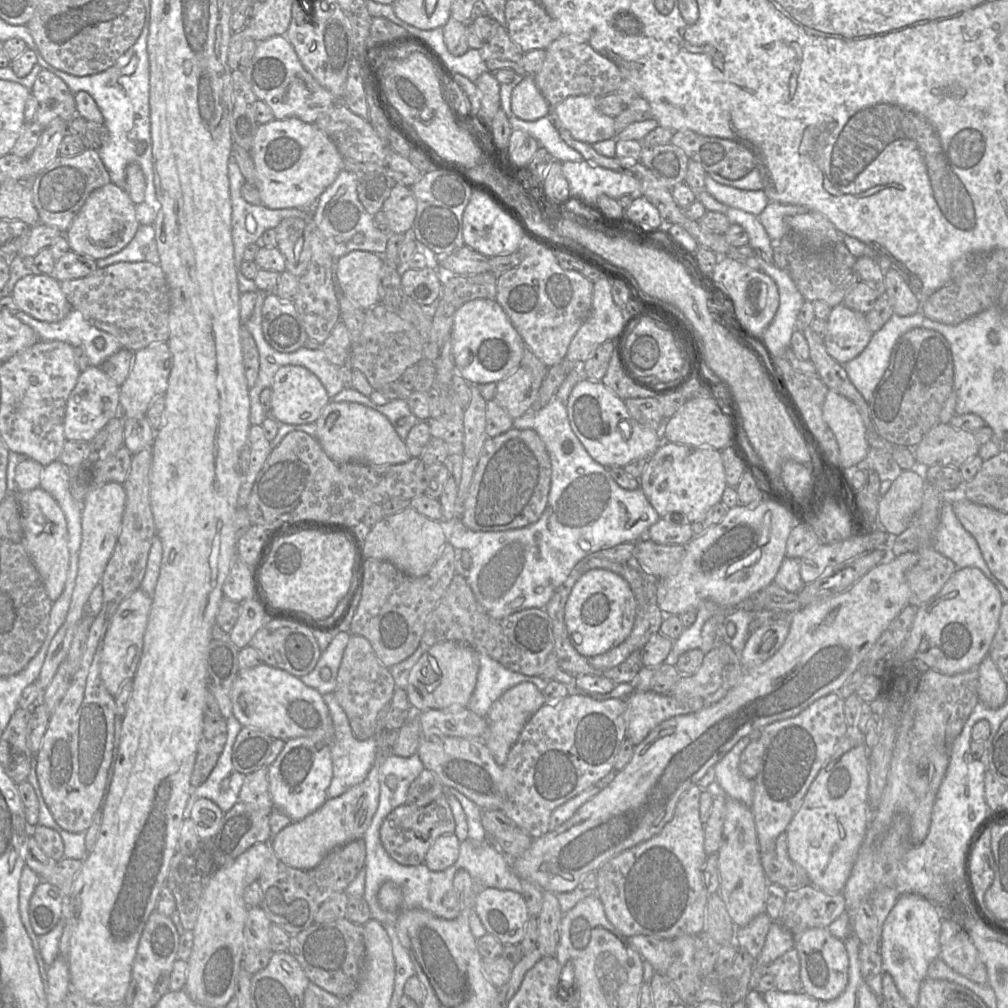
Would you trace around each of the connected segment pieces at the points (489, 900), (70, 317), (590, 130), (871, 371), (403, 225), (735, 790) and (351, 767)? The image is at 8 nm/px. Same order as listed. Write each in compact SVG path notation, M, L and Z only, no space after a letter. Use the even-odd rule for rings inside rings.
M486 888L476 896L475 912L488 934L504 944L520 944L529 920L522 894Z
M73 308L59 322L42 322L20 310L15 317L31 327L40 340L57 340L73 347L81 347L91 366L100 367L105 360L123 348L114 336L87 322L82 314ZM97 338L105 340L105 346L101 350L94 345Z
M569 96L551 108L551 117L558 126L567 129L579 141L594 144L614 138L614 118L602 113L597 106L598 97Z
M922 312L910 316L893 314L879 331L872 334L865 349L843 365L850 381L867 403L888 368L897 340L914 328L932 329L922 325L926 320L924 317Z
M395 184L384 201L382 210L388 219L389 233L409 231L417 210L416 199L411 188L402 184Z
M749 737L741 738L731 749L730 751L718 762L713 768L715 771L716 782L724 790L725 795L728 798L740 801L747 807L751 808L753 801L753 779L748 779L741 774L739 771L739 761L740 756L744 749L750 743Z
M334 692L323 695L323 700L329 709L334 729L334 735L330 742L333 777L327 789L327 798L331 799L340 796L366 779L376 757L377 743L374 737L364 741L355 738L348 717L338 704Z

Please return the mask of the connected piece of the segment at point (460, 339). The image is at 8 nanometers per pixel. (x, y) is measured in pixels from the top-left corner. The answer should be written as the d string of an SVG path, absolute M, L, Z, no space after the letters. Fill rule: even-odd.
M478 298L458 307L451 329L455 371L469 384L502 380L520 365L524 342L496 299Z

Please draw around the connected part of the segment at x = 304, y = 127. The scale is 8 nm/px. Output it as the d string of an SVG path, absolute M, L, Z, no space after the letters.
M296 117L274 119L260 124L250 150L253 159L256 179L255 186L261 197L261 204L271 209L313 208L322 192L334 182L343 169L344 158L334 142L316 123L306 123Z

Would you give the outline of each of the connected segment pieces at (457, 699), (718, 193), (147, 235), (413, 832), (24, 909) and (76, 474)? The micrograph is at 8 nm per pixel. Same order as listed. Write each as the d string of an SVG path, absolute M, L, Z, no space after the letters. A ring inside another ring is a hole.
M440 642L431 646L412 667L406 693L416 712L467 707L479 671L479 653L464 643Z
M707 173L705 189L717 201L727 206L751 213L756 217L770 202L763 190L741 190L714 181Z
M140 225L135 236L125 248L96 262L98 269L118 262L149 262L160 265L153 225Z
M445 792L427 806L415 806L405 803L384 819L380 828L380 839L387 853L399 864L405 866L420 865L435 842L444 834L455 832L455 819L446 799Z
M25 865L22 869L20 881L19 881L19 912L22 924L29 935L32 947L34 950L34 956L37 960L39 967L39 972L41 976L42 983L45 988L45 993L47 992L48 979L47 970L48 965L45 964L38 942L38 935L35 934L30 923L29 918L29 903L35 888L42 882L42 878L35 873L29 866Z
M122 445L105 459L85 460L78 465L67 467L69 489L74 500L82 504L89 492L104 484L123 484L130 470L132 456Z

